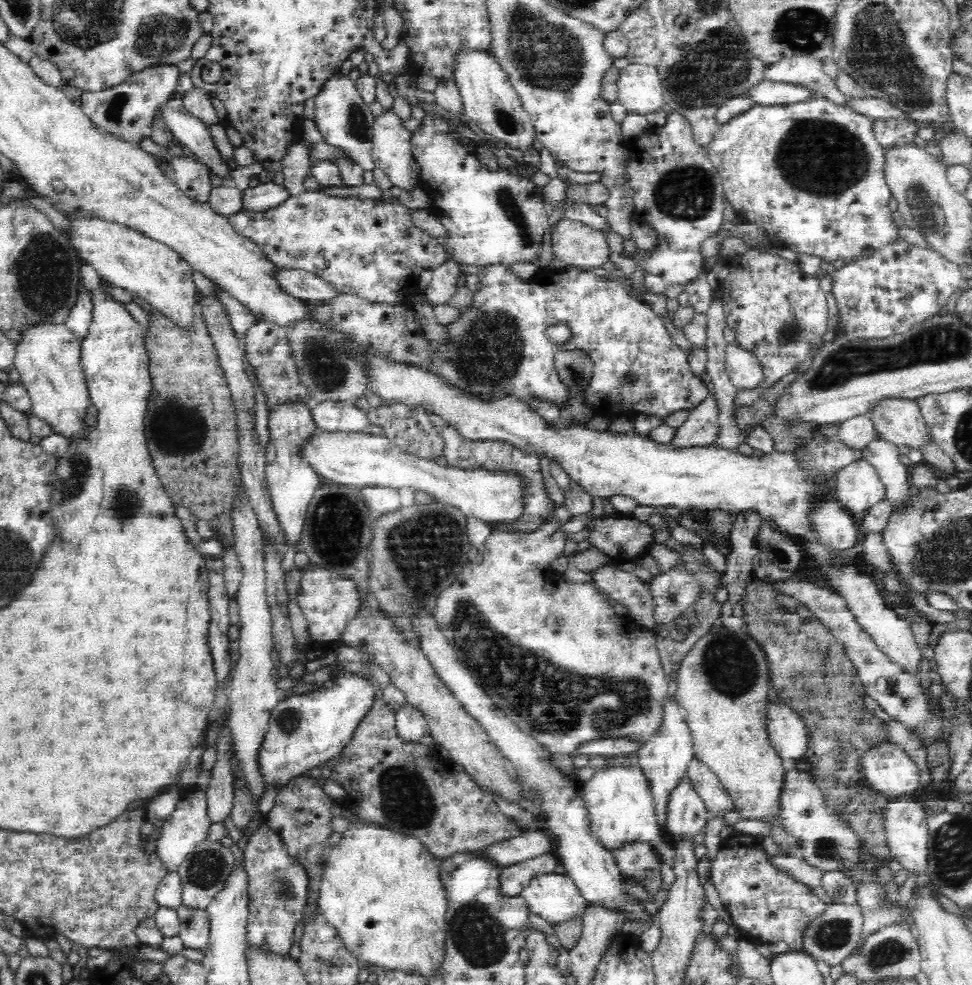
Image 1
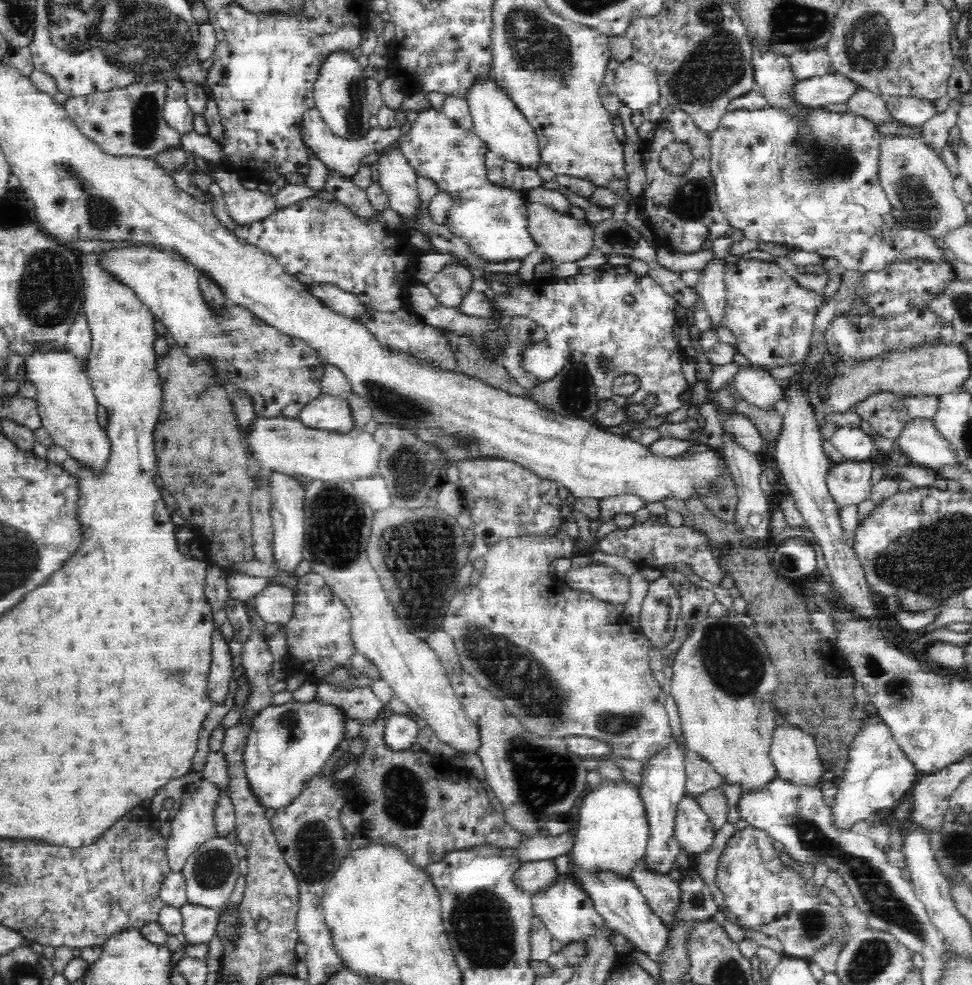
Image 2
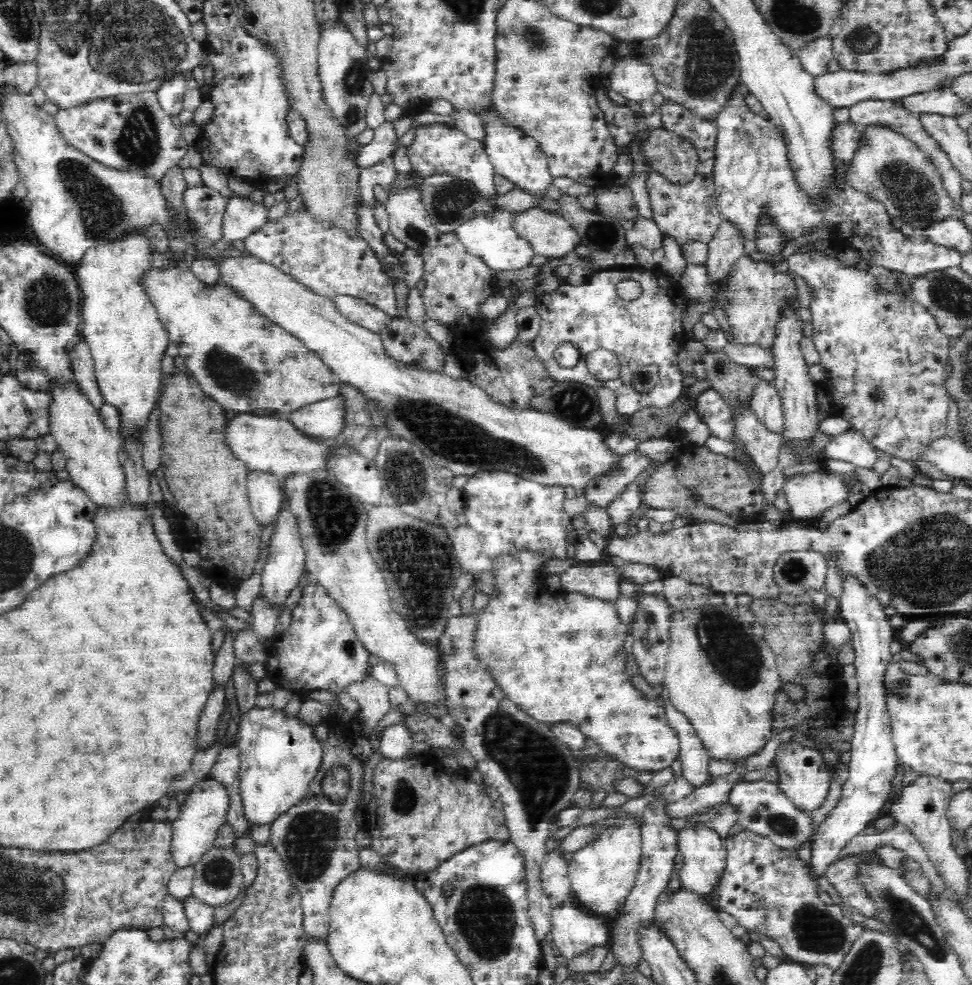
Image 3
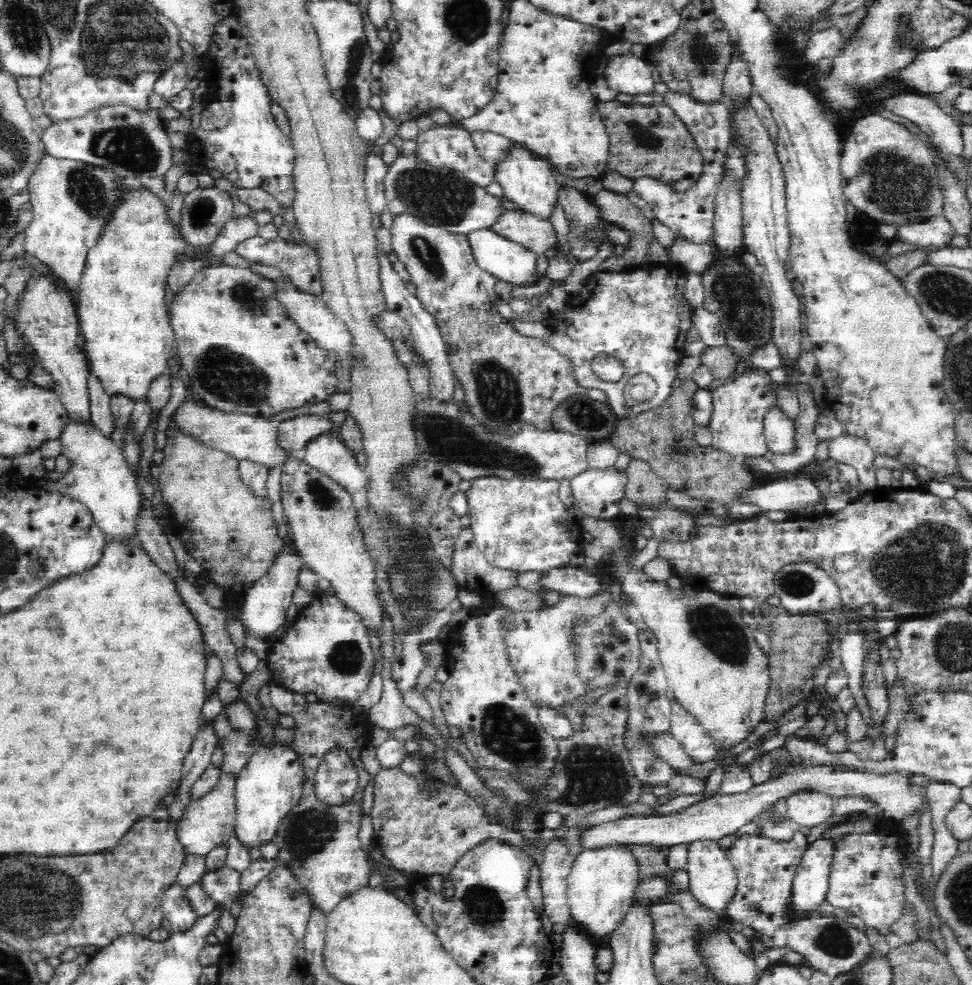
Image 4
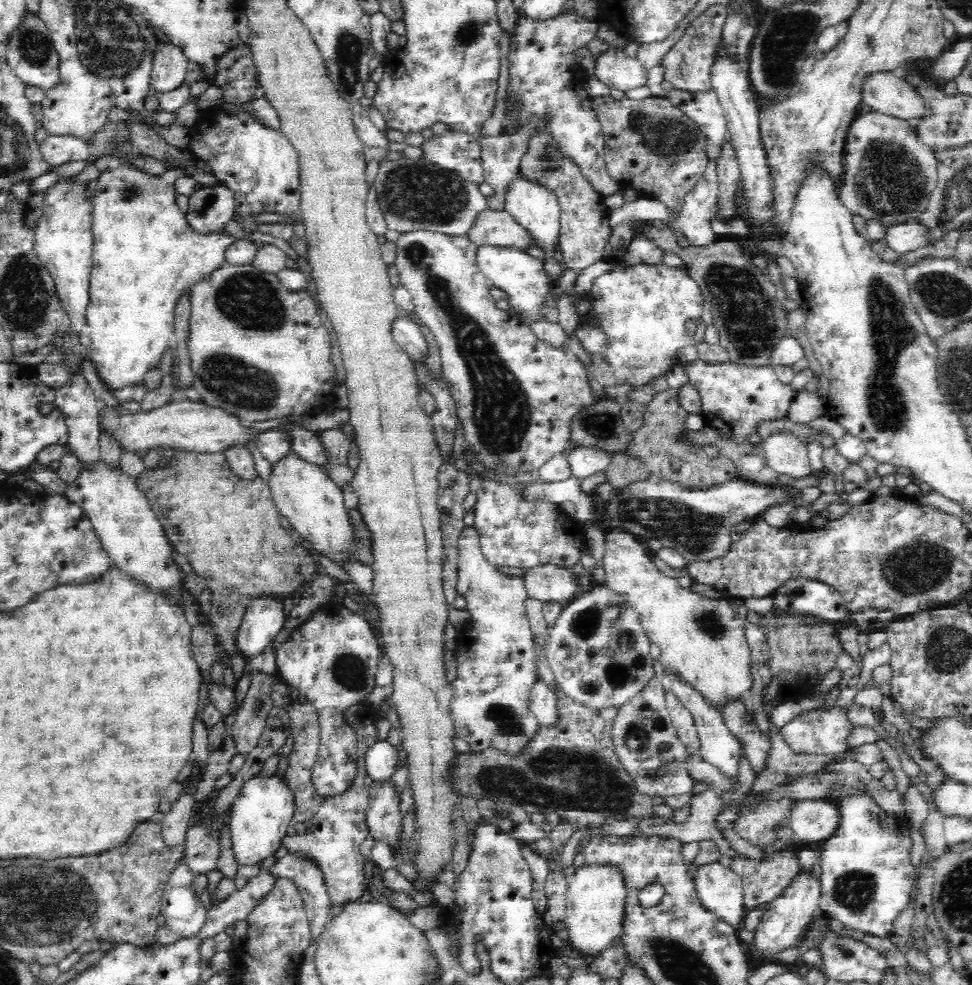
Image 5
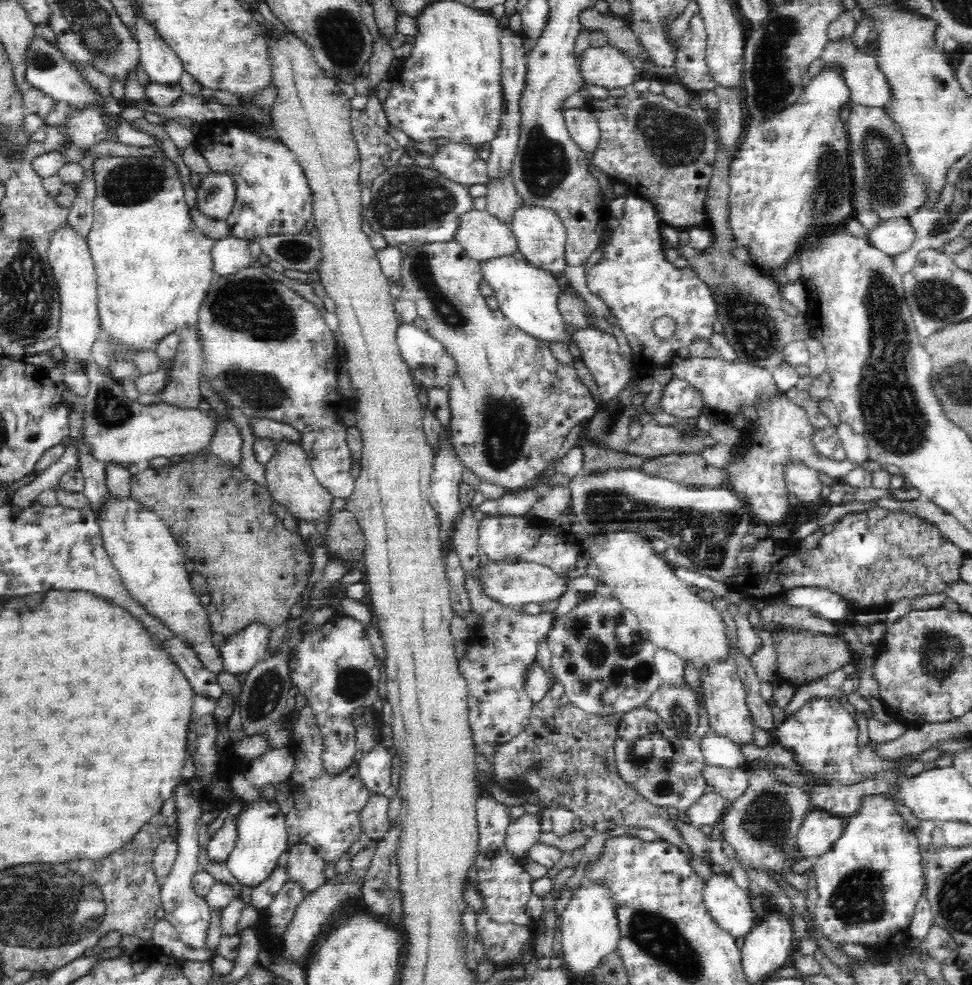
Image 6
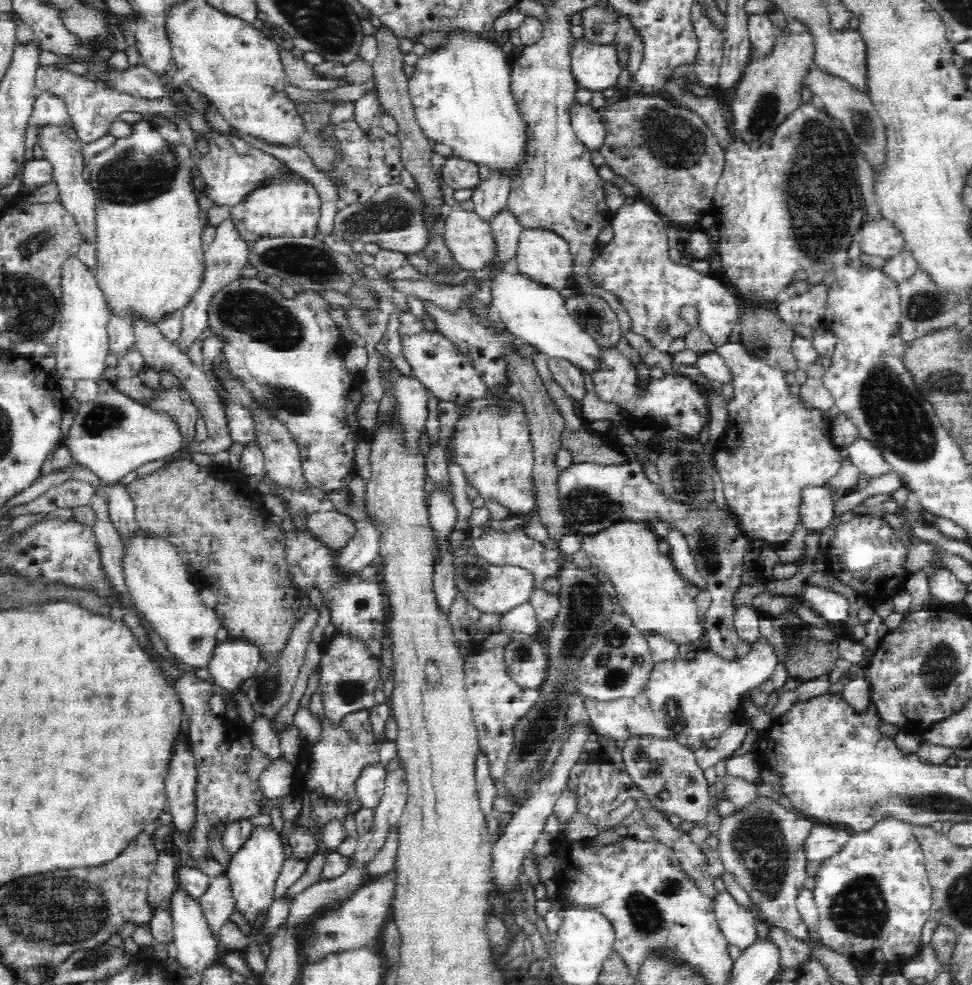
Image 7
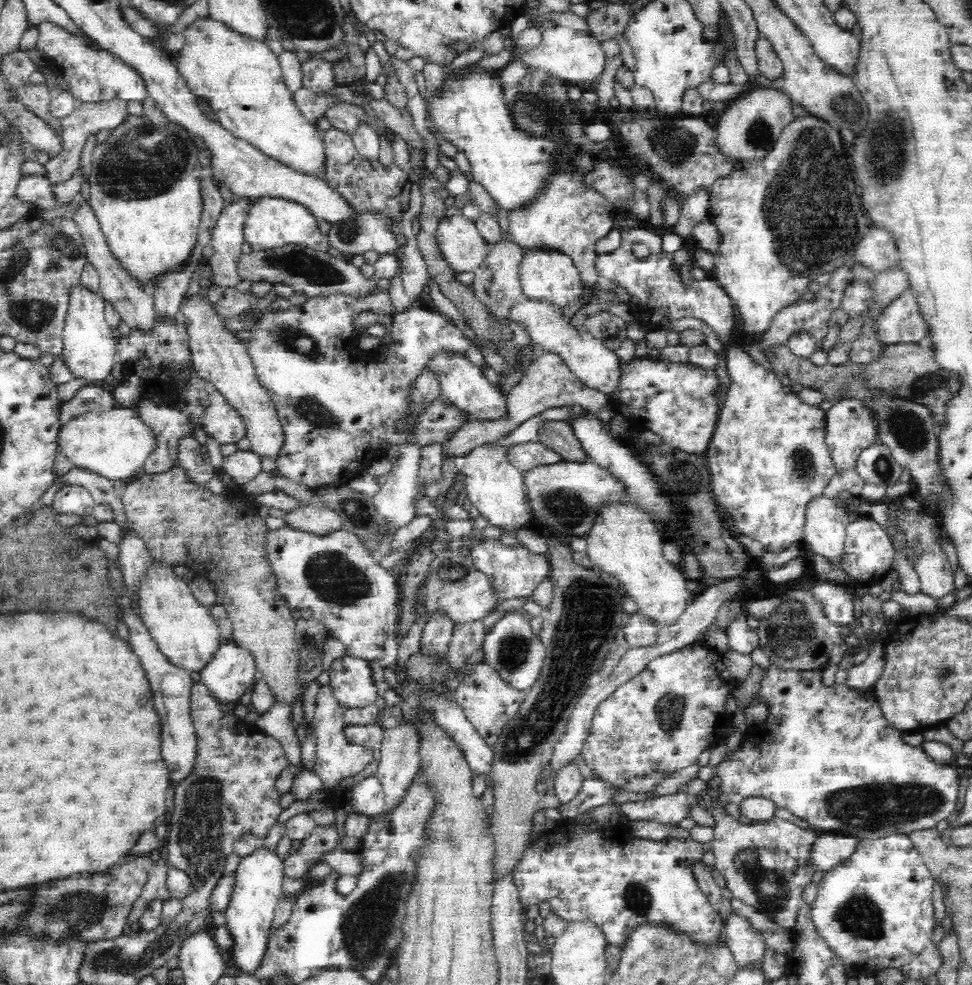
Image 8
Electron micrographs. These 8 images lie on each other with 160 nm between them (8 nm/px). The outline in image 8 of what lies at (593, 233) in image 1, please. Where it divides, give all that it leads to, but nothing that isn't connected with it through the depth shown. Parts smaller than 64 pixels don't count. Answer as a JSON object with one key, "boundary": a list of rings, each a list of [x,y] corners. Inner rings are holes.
{"boundary":[[[463,214],[442,218],[436,230],[436,240],[444,259],[456,272],[474,272],[482,266],[489,251],[478,227]]]}

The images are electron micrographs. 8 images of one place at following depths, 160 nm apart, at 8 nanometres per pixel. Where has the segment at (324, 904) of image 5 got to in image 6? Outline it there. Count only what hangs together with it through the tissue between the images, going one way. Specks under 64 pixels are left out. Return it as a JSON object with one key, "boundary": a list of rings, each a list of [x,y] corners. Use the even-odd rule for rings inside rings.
{"boundary":[[[307,844],[290,847],[285,871],[290,881],[300,885],[304,898],[327,882],[324,861]]]}

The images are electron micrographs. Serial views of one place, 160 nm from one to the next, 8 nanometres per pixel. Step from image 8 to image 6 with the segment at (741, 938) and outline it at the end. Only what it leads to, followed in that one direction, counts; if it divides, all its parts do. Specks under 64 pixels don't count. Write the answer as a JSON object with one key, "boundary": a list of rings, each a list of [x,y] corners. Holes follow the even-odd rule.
{"boundary":[[[722,872],[709,876],[702,889],[708,912],[735,939],[746,936],[758,921],[748,895],[729,874]]]}

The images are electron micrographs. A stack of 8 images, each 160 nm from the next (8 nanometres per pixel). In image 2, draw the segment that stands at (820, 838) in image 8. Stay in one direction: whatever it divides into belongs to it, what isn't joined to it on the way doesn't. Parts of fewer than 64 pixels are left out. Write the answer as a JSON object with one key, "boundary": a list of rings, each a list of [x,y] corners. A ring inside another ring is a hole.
{"boundary":[[[787,721],[774,727],[769,752],[777,774],[794,784],[819,785],[824,769],[812,735]]]}

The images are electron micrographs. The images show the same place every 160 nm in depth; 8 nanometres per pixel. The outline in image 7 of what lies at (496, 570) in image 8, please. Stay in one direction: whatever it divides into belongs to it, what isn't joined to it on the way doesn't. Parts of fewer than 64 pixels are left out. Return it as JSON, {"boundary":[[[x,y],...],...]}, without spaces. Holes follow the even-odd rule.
{"boundary":[[[484,530],[482,536],[473,542],[476,554],[494,565],[515,565],[530,570],[536,579],[536,588],[549,577],[557,577],[563,565],[567,562],[567,555],[559,549],[550,550],[544,542],[528,538],[526,530],[514,532],[498,532],[498,530]]]}

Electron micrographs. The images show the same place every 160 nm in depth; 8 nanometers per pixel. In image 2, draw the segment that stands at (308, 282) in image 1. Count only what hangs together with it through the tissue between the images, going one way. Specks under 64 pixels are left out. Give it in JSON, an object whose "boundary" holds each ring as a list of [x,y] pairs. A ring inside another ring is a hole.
{"boundary":[[[312,281],[310,284],[304,284],[304,286],[307,286],[310,295],[317,298],[321,304],[349,319],[364,312],[364,308],[366,308],[358,300],[358,297],[333,284]]]}

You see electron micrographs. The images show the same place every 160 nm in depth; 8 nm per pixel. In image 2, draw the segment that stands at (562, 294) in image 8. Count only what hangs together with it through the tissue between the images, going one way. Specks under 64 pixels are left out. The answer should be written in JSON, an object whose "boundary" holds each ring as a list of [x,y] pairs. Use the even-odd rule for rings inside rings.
{"boundary":[[[490,75],[474,78],[465,92],[465,99],[473,120],[471,131],[482,139],[488,150],[518,163],[520,167],[537,168],[541,155],[535,130],[524,113],[516,107],[512,97],[504,89],[500,89]]]}

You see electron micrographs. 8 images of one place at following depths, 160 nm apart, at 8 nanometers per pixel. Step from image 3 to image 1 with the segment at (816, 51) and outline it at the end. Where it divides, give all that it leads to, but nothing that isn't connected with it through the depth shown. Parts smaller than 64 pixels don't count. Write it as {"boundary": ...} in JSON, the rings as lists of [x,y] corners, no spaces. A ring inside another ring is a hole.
{"boundary":[[[795,56],[780,59],[764,70],[764,79],[772,83],[785,83],[809,90],[810,93],[822,92],[832,102],[845,106],[845,98],[834,81],[823,71],[822,60],[809,56]]]}

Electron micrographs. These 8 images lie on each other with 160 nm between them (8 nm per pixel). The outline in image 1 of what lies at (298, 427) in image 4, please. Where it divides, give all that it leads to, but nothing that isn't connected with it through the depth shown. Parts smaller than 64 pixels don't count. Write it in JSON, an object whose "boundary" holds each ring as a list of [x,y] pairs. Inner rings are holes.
{"boundary":[[[326,401],[312,408],[312,417],[320,431],[364,433],[370,426],[367,412],[353,402]]]}

